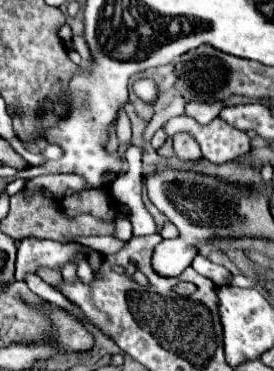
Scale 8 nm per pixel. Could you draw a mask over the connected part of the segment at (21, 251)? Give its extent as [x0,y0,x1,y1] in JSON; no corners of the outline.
[16,238,80,280]

